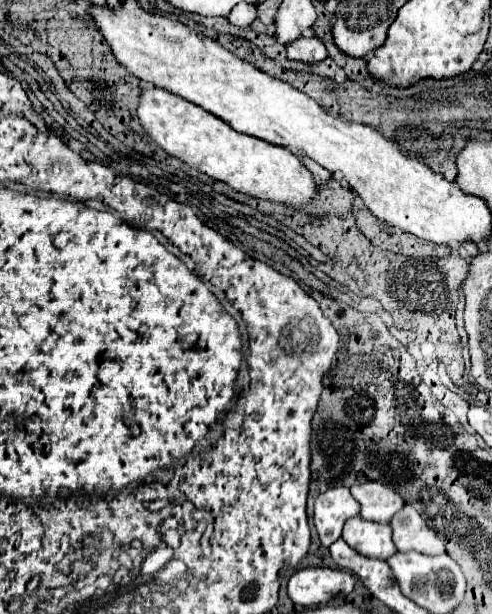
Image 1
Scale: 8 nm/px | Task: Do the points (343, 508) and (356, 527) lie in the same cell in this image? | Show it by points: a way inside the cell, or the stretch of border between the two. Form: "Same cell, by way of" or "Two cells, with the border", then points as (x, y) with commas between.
Two cells, with the border (341, 538), (344, 524), (351, 517), (356, 517), (357, 515), (359, 515)

